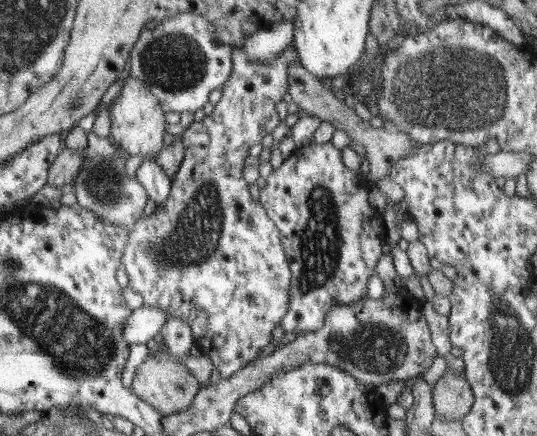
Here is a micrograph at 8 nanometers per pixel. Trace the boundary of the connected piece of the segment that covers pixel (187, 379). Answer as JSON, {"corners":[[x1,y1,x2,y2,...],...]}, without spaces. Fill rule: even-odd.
{"corners":[[148,356,146,361,136,368,136,377,131,388,142,398,142,401,151,404,164,416,168,416,189,408,201,387,201,383,185,365,174,361,173,358,154,359]]}

